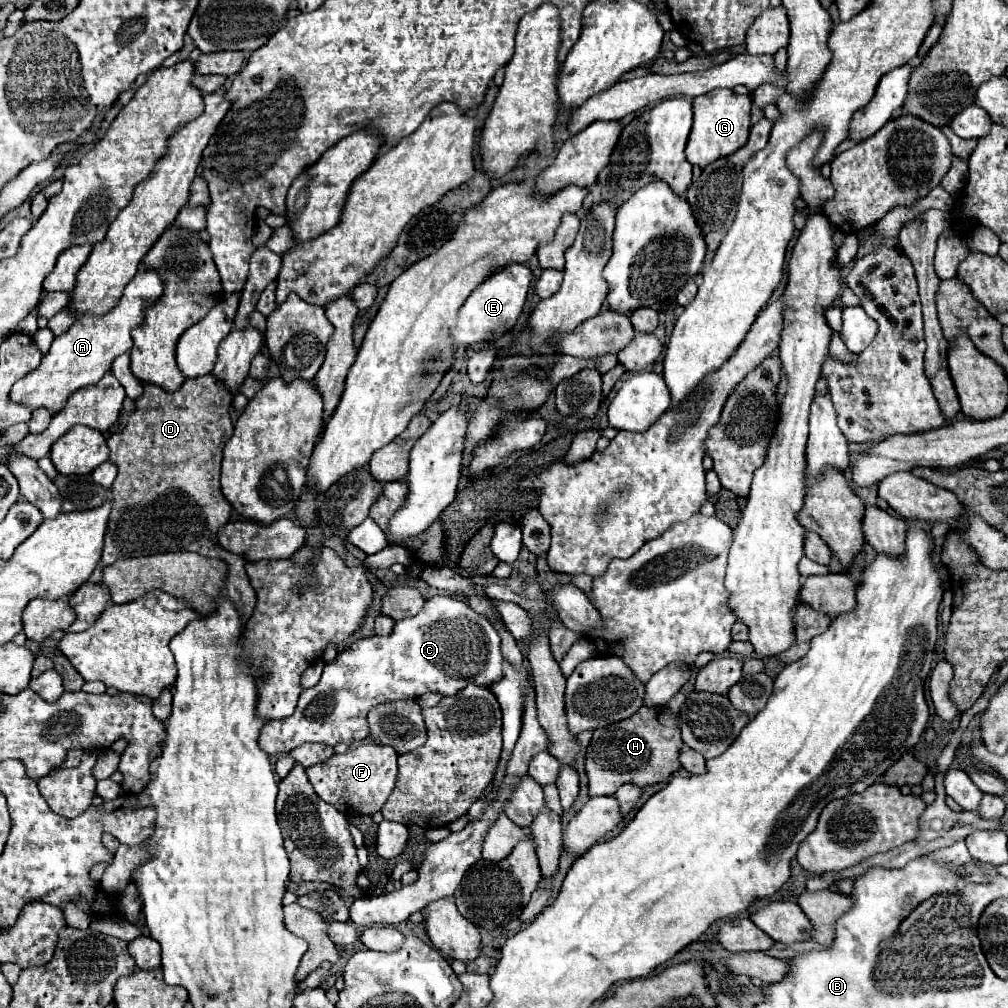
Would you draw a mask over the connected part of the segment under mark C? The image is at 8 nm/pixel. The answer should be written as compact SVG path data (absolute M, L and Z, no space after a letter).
M433 596L425 602L423 610L413 616L399 620L389 636L369 636L349 644L337 654L337 658L325 664L321 680L301 692L295 712L285 720L267 722L259 736L259 746L267 754L289 754L293 748L305 742L323 742L335 746L337 742L355 742L369 736L367 714L371 708L383 702L419 698L427 692L441 692L443 696L453 696L469 684L491 686L501 678L501 638L487 616L473 612L465 602L453 596Z

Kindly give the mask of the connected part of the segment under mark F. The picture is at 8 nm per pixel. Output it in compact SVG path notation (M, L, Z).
M361 742L361 746L355 750L347 750L345 754L335 754L327 762L307 768L307 776L317 796L333 804L341 814L371 816L383 808L389 794L393 792L397 778L397 752L391 746Z

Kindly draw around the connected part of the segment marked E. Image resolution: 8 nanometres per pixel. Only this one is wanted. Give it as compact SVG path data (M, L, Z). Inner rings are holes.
M511 264L511 266L491 274L483 284L479 284L471 292L471 296L465 300L463 308L459 310L457 326L453 330L455 348L477 346L477 344L493 340L493 338L501 336L505 330L509 330L523 310L523 304L525 304L527 292L529 292L529 284L531 284L531 270L525 264Z

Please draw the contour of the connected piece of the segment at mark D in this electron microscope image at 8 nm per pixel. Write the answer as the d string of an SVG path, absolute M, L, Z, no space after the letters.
M213 374L185 380L183 386L175 392L167 392L151 382L143 382L143 386L145 390L135 400L137 408L129 416L125 430L107 438L107 446L111 450L109 460L117 464L119 474L111 486L113 510L109 516L101 560L109 566L111 562L117 562L121 558L137 558L165 552L197 552L207 558L225 560L229 566L225 582L227 596L229 600L233 600L235 608L239 610L241 622L245 624L251 618L253 606L257 602L255 590L251 588L245 574L245 560L241 556L229 554L217 544L217 530L227 524L231 516L231 504L225 500L219 486L223 446L233 436L233 424L229 416L231 394L225 392L225 386L221 386L221 382L217 382Z

